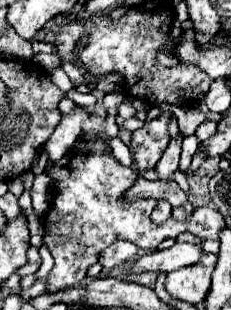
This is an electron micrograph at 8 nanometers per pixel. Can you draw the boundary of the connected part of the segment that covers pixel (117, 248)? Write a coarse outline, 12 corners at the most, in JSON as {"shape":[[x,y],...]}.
{"shape":[[117,240],[99,254],[99,264],[117,268],[137,256],[137,246]]}

